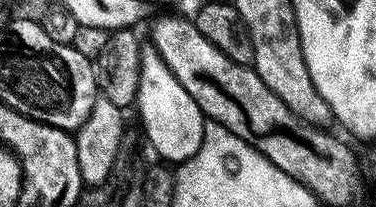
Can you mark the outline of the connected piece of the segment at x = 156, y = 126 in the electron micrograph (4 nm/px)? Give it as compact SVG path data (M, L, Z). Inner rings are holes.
M146 45L140 53L140 77L138 78L138 115L146 130L146 139L154 146L159 160L170 165L185 163L200 149L202 134L206 128L202 110L180 81L169 71L155 47ZM167 159L167 160L166 160Z

